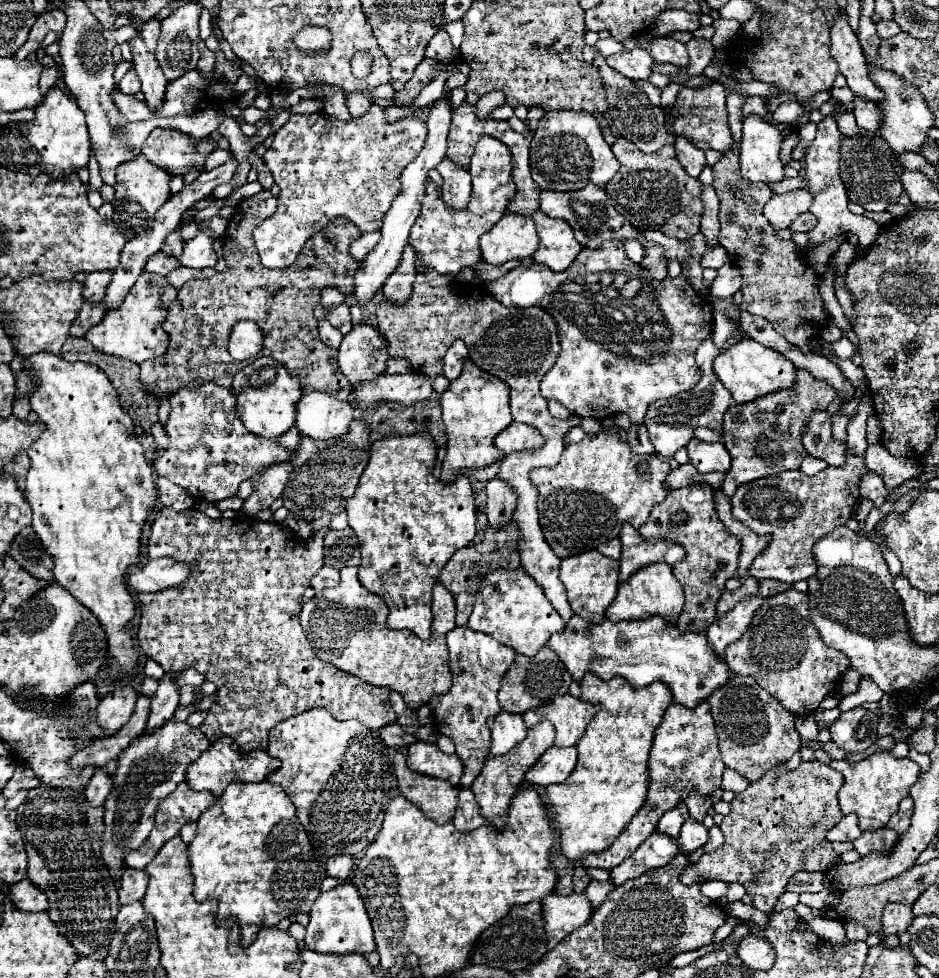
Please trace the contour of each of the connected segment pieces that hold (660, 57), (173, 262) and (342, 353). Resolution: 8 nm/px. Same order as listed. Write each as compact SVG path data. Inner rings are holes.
M670 37L656 39L650 47L650 53L658 63L672 63L672 65L678 65L678 67L688 65L686 45L676 41L676 39L670 39Z
M158 251L158 253L154 253L154 255L146 261L144 271L148 271L148 273L168 275L168 271L172 271L172 269L176 269L176 267L180 267L180 261L178 261L178 259L168 257L168 255L164 255L162 251Z
M370 323L354 325L338 349L338 365L350 383L380 375L388 359L388 339Z

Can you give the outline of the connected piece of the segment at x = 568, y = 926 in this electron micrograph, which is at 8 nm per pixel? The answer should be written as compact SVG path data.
M570 893L566 897L546 895L542 899L542 917L546 931L546 951L554 949L568 933L584 925L592 915L590 901L584 895Z

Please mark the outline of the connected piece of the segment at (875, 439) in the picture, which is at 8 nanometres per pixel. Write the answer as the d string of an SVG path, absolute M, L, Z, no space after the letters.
M876 415L868 417L868 427L866 427L866 439L868 443L880 443L880 435L882 435L882 423Z

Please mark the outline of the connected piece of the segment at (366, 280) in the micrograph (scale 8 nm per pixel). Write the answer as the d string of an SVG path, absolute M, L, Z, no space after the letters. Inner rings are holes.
M444 95L442 99L438 99L432 109L430 109L430 117L426 121L428 125L428 137L426 137L426 143L424 143L424 149L422 153L406 165L406 169L402 171L400 175L400 193L396 195L396 199L392 201L386 217L384 217L384 225L380 229L382 233L382 239L380 243L366 255L364 259L364 271L360 271L360 275L356 275L356 297L352 299L346 299L348 305L352 303L368 303L370 297L386 283L388 275L392 275L392 271L396 269L396 263L400 263L400 255L404 251L404 245L408 243L408 235L410 235L410 229L416 221L416 217L420 215L420 207L422 207L422 199L424 199L424 187L426 187L426 181L428 181L428 171L434 169L440 159L446 155L446 137L448 137L448 129L450 129L450 119L452 119L452 109L450 105L446 103L446 97Z

